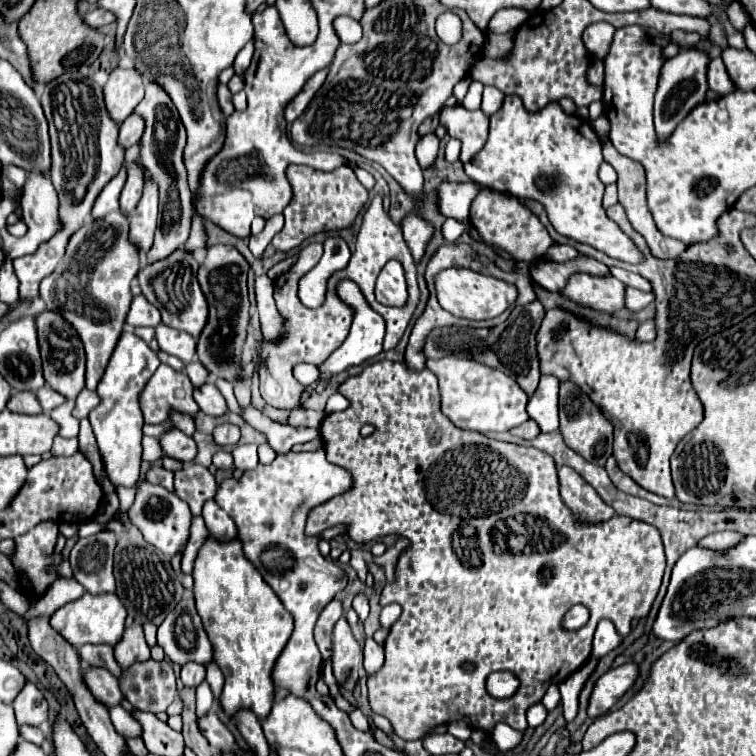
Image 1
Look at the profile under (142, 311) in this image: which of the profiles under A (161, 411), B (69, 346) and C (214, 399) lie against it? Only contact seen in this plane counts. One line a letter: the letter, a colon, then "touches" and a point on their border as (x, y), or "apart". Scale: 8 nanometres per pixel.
A: apart
B: apart
C: apart

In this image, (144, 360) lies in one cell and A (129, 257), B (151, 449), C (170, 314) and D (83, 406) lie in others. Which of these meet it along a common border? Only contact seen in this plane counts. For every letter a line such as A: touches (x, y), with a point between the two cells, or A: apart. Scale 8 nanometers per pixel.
A: touches (110, 358)
B: touches (141, 446)
C: apart
D: touches (97, 405)

